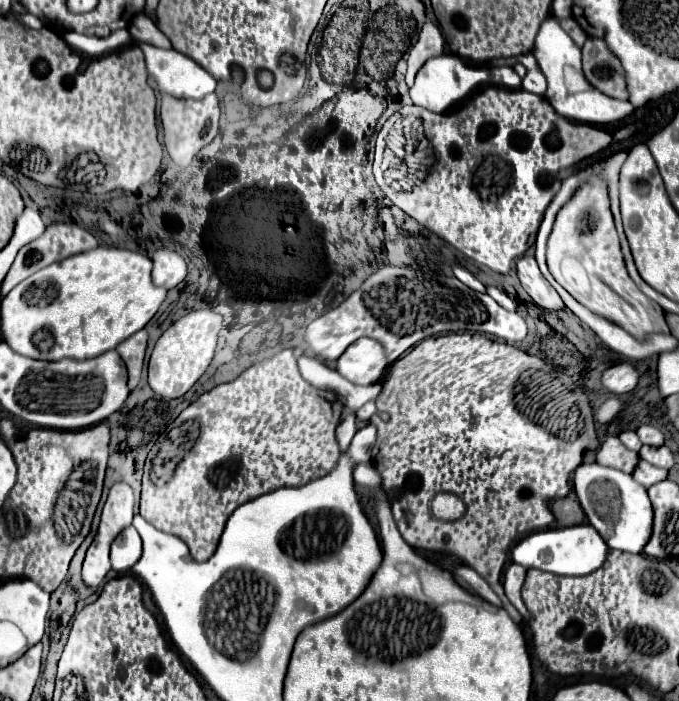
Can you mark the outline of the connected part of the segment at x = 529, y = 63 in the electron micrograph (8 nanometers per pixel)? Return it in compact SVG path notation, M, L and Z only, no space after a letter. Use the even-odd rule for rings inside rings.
M531 53L527 55L519 55L513 59L515 63L523 63L527 67L527 75L523 77L523 85L521 89L529 91L529 93L535 93L535 95L544 95L545 89L547 89L547 83L545 83L545 77L543 73L539 71L539 65L535 61L535 57Z

